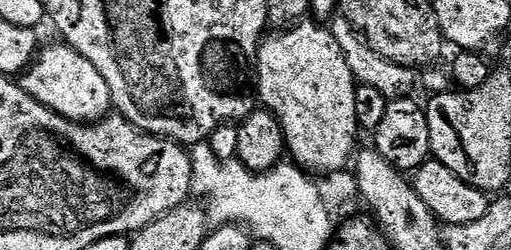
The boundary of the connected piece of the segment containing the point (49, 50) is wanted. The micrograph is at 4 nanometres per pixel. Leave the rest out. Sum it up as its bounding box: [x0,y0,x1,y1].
[20,44,114,124]

